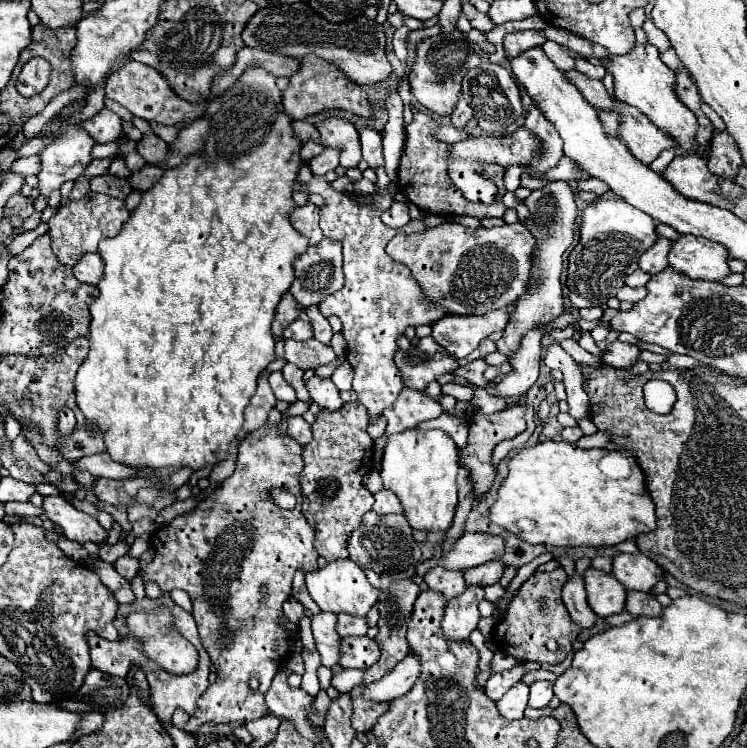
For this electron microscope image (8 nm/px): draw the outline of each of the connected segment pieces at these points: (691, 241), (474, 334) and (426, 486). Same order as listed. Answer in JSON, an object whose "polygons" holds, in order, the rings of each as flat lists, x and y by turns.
{"polygons":[[[680,236,668,252,670,266,692,280,720,282,730,272,726,258,728,252,722,244,698,236]],[[498,308,484,316,456,316,448,314,432,324,432,338,446,338,446,352,456,358,466,358,480,340,488,338,496,330,504,330,512,310]],[[404,430,388,436,382,456,382,482,392,490,402,506,404,516,412,528,418,530,448,530,454,508,458,504,458,448,444,430]]]}

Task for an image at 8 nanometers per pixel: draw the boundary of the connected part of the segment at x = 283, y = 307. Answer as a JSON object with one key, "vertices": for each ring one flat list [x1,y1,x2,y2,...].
{"vertices":[[286,292,276,308,276,318,274,318,274,324,272,324,272,334,274,338,282,338,282,330,290,324,290,320,296,320,300,316,300,312,304,312,304,308,294,302,294,296,292,292]]}

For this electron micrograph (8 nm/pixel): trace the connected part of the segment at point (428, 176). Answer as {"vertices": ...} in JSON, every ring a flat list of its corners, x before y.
{"vertices":[[414,112,414,120,406,126,406,144,398,166,398,192,406,196,408,202,416,204,426,214,442,214,442,216,474,216,474,218,488,218,498,216,502,218,506,206,502,202,503,195,507,192,504,186,505,168,496,164,484,165,483,175,495,182,498,188,498,198,494,204,474,204,468,202,462,192,458,192,448,176,448,162,450,162,450,148,434,136,434,130,440,128,440,122,424,112]]}

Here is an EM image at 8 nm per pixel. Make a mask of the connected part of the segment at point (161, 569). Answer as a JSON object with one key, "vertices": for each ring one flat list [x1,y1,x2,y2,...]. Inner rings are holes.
{"vertices":[[264,424,262,428,250,432,250,434,238,444,238,456,236,456,236,470,234,470,234,474,232,474,218,490,214,490,206,500,202,500,190,514,176,516,166,528,160,528,160,530,156,532,156,536,154,536,154,542,152,542,152,544,154,544,154,550,156,550,154,560,152,560,152,564,150,564,148,568,140,570,140,574,144,576,144,580,154,580,154,582,162,588,162,592,174,590,174,588,180,588,180,590,188,592,188,596,190,596,190,600,192,600,192,606,194,606,194,608,192,608,192,616,196,618,202,646,204,646,204,650,208,652,208,656,210,656,210,660,212,660,212,664,216,666,216,672,218,672,216,684,212,684,212,686,200,696,200,700,198,700,198,710,192,714,192,718,190,718,188,724,184,726,186,732,196,732,196,728,198,728,200,724,204,724,204,722,216,722,216,724,220,724,220,722,247,722,255,718,260,718,260,716,264,716,264,714,268,712,268,706,264,704,264,692,270,688,270,682,272,682,274,674,280,670,280,666,282,666,286,654,290,652,290,632,280,624,280,616,284,614,284,612,282,612,282,602,290,598,290,592,292,592,292,576,294,576,296,570,314,572,314,570,318,568,318,566,316,566,318,552,316,552,316,548,314,548,314,528,306,522,306,518,302,516,302,510,300,510,300,506,302,506,302,490,300,490,300,482,298,482,300,472,302,472,302,446,296,444,296,440,294,440,288,432,280,432,280,426,268,426,268,424],[272,486,284,488,284,490,288,490,290,494,294,494,296,500,298,500,296,506,294,506,292,510,282,510,282,508,278,508,278,506,274,504,274,500,272,500,272,494,270,494,270,488,272,488],[252,678,258,678,258,682,260,682,260,688,258,688,258,690,252,690,252,688,248,686,248,682,250,682]]}

